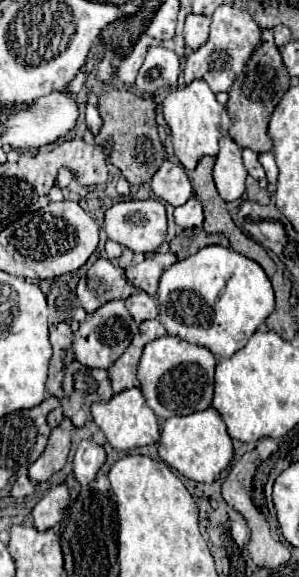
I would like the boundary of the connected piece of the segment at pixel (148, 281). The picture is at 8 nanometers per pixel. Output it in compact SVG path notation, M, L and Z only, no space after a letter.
M149 255L145 257L143 263L133 267L133 279L131 283L145 291L147 295L155 295L157 293L157 285L159 285L159 277L161 273L173 265L177 261L175 255Z

